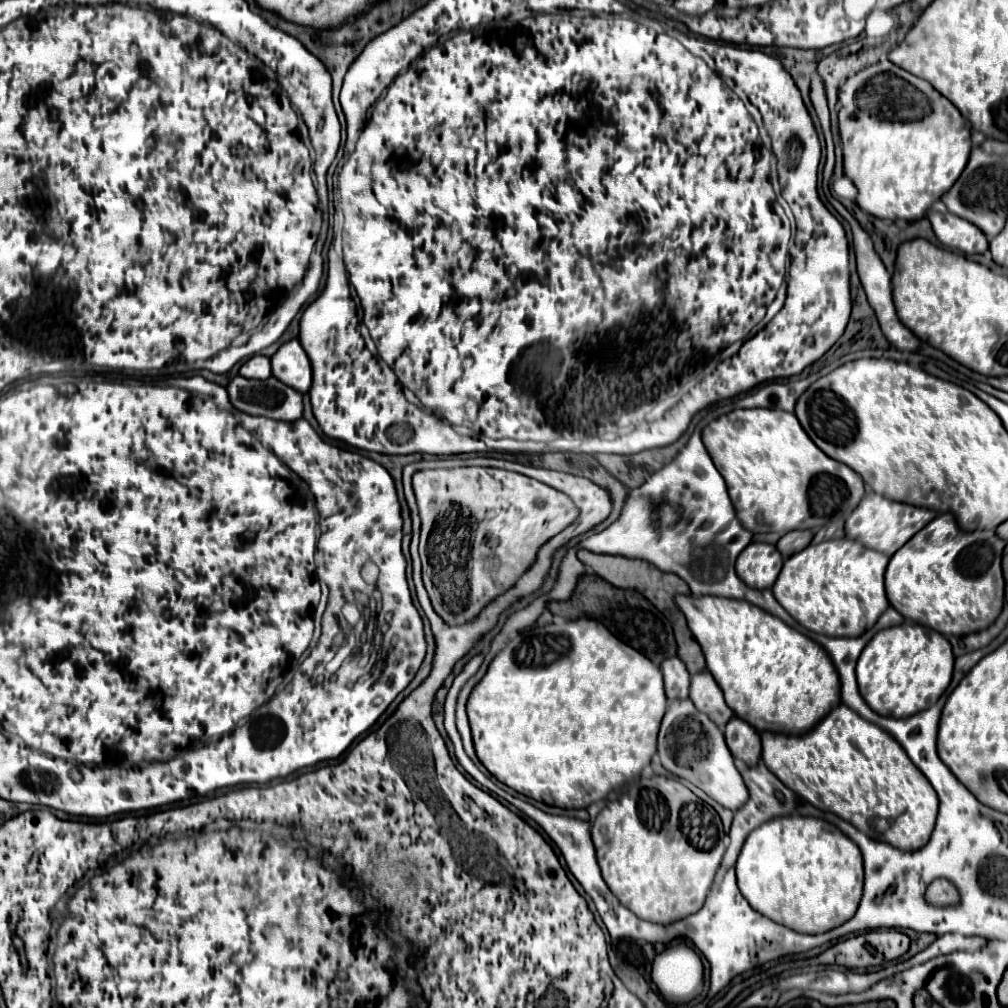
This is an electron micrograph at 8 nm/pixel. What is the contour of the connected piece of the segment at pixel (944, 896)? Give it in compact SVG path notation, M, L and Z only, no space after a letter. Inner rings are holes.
M935 880L927 890L927 898L933 904L955 904L957 890L947 880Z

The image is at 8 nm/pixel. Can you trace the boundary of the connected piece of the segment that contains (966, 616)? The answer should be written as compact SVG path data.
M953 514L935 516L925 528L921 528L897 554L891 556L885 572L885 590L891 606L905 618L929 626L945 636L963 636L971 632L985 630L1001 612L1003 606L1003 574L1001 574L1001 554L1005 540L997 538L993 530L963 532Z

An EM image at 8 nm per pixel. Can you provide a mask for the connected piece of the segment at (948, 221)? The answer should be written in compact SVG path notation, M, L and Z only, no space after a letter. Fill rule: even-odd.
M929 212L927 218L931 220L937 240L949 250L957 250L961 254L973 256L973 254L983 254L989 248L985 234L975 224L955 216L951 212L947 212L947 214Z

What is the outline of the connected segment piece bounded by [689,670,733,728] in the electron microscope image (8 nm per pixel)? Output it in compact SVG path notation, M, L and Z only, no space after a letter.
M707 670L691 676L689 698L697 706L697 710L707 714L719 728L723 728L733 716L733 710L729 710L729 706L723 700L719 684L713 680L713 676Z

